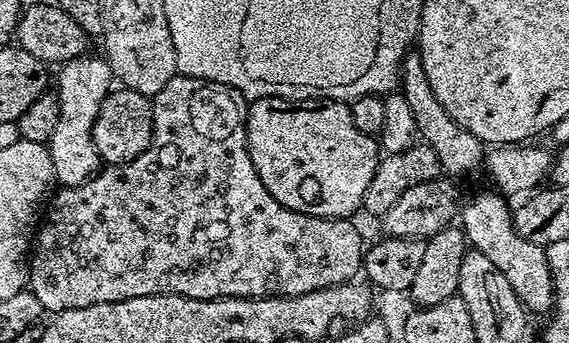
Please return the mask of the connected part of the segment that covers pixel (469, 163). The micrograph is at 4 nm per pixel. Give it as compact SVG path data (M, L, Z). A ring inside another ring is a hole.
M411 50L402 59L402 75L400 77L400 91L404 98L408 98L408 107L416 118L419 137L430 145L439 169L442 168L447 177L462 176L470 172L484 160L484 145L471 132L465 132L455 120L450 117L448 110L440 106L436 94L432 94L432 85L428 83L428 74L424 74L422 57L417 51Z

